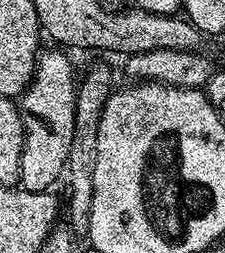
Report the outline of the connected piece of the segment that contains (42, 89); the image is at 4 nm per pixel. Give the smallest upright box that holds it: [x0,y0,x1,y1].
[18,49,77,191]

